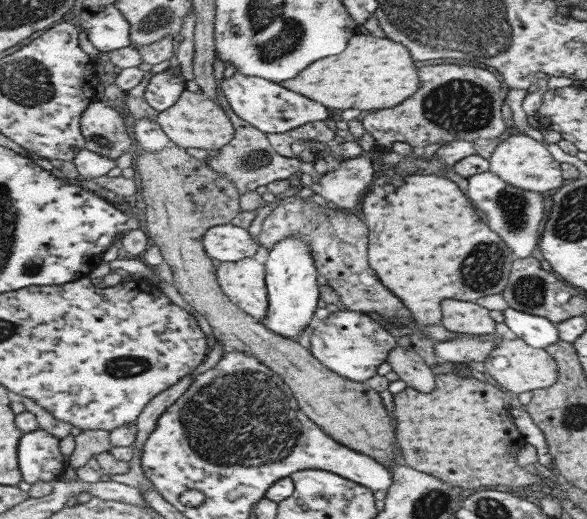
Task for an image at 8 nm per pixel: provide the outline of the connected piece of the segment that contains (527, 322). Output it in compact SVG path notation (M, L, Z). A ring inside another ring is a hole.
M508 307L502 313L504 314L504 322L509 329L518 338L522 338L534 347L547 349L550 345L554 345L561 340L561 330L546 317L524 313L512 309L512 307Z

